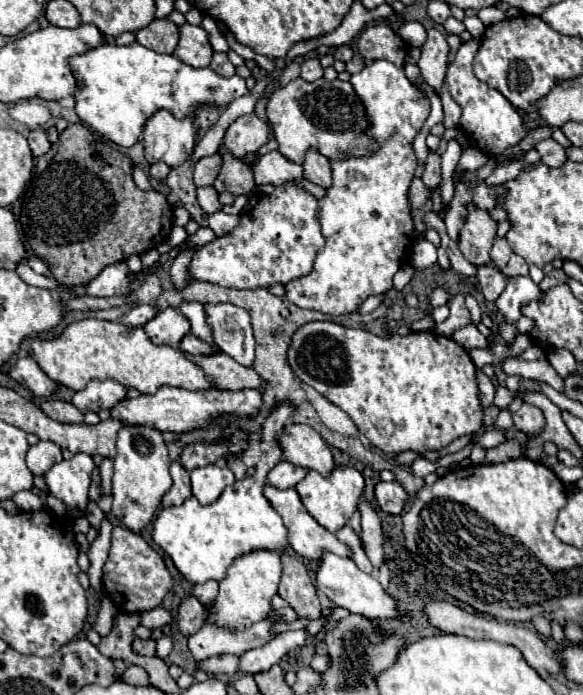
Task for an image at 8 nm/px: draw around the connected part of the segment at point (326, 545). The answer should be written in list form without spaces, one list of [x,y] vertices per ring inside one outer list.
[[[266,485],[264,487],[264,497],[270,501],[270,505],[276,509],[276,513],[284,519],[286,527],[288,527],[288,539],[290,539],[290,547],[304,559],[308,561],[320,561],[324,553],[336,553],[340,557],[352,557],[352,549],[344,543],[340,543],[334,533],[330,533],[328,529],[324,529],[308,511],[306,507],[302,505],[296,489],[276,489],[276,487],[270,487]]]

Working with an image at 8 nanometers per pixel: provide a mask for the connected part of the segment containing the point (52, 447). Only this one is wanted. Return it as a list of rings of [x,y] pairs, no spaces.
[[[40,441],[38,445],[30,447],[28,455],[26,455],[26,463],[28,469],[32,471],[32,475],[44,475],[54,463],[62,461],[62,451],[56,443],[52,441]]]

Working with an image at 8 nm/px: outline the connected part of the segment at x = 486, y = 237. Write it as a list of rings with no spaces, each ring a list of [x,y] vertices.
[[[474,205],[468,209],[468,217],[464,227],[460,229],[460,251],[472,265],[486,265],[490,263],[490,247],[496,239],[496,227],[498,223],[490,219],[488,211],[482,211]]]

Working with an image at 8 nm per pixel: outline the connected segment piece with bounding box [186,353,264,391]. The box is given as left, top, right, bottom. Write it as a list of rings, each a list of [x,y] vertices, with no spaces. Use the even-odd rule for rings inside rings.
[[[186,355],[190,361],[198,363],[210,381],[218,385],[218,389],[230,389],[230,391],[240,391],[240,389],[264,389],[262,377],[254,371],[254,367],[242,367],[240,363],[234,363],[228,355]]]

